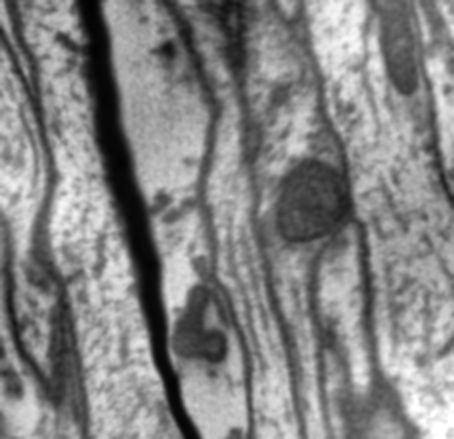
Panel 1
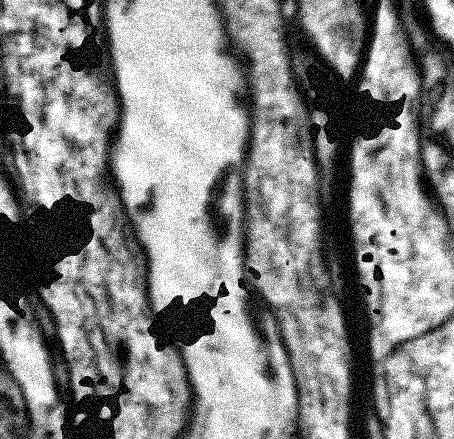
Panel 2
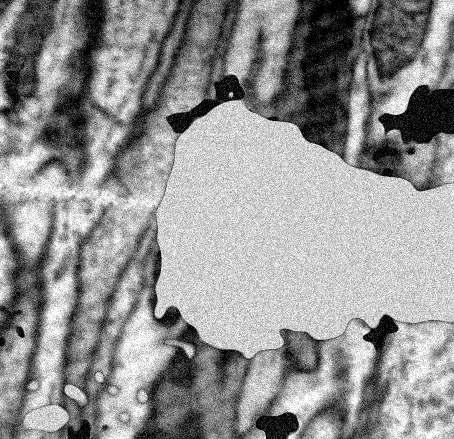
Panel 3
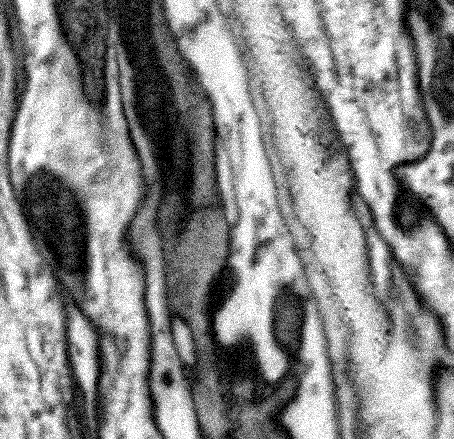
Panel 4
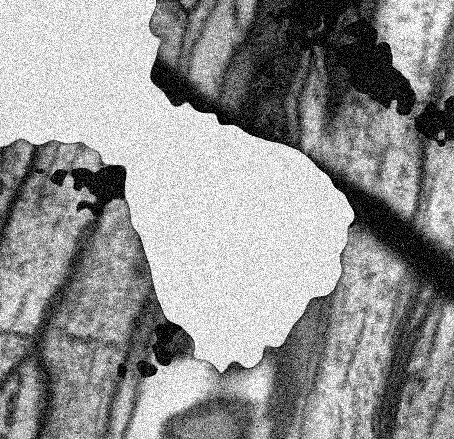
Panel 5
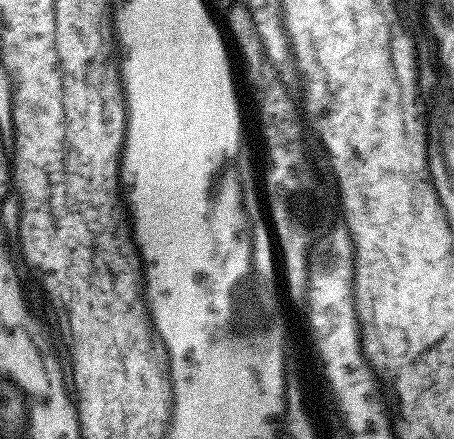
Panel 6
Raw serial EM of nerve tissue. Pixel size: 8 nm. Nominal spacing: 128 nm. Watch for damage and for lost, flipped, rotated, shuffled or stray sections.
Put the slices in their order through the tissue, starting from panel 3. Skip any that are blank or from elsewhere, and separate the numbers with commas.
3, 4, 5, 1, 6, 2

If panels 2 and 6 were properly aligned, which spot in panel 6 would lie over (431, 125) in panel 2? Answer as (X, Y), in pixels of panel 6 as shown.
(435, 150)

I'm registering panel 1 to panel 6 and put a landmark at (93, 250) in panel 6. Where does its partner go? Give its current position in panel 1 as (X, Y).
(116, 253)

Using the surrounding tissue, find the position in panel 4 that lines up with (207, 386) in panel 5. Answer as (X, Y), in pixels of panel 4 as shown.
(265, 424)

